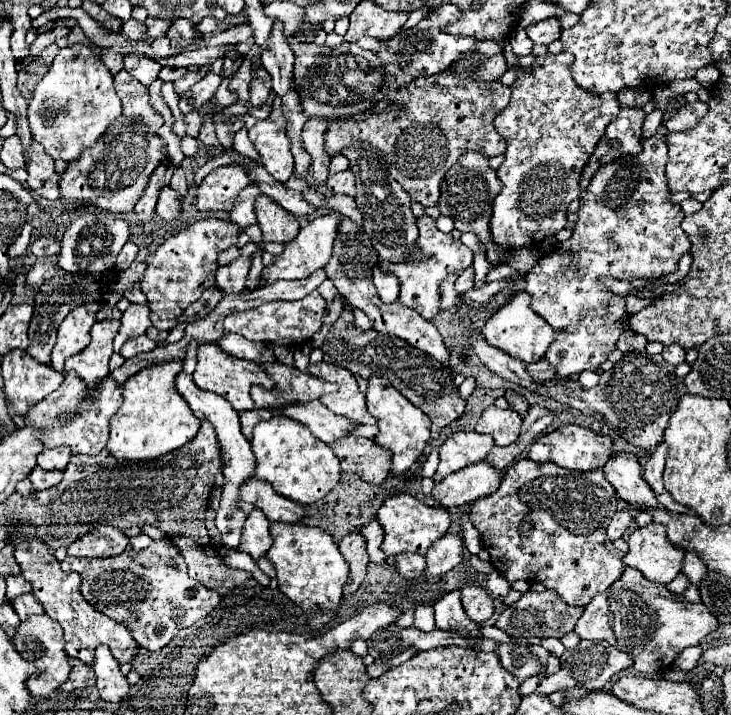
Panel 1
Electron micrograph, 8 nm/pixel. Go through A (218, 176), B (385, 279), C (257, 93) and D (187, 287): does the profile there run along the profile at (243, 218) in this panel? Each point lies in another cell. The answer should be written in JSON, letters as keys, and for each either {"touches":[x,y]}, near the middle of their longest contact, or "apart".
{"A":{"touches":[237,196]},"B":"apart","C":"apart","D":{"touches":[236,224]}}

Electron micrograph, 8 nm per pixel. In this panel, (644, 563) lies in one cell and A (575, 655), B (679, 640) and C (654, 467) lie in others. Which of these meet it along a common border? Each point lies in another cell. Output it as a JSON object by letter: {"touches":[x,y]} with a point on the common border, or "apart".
{"A":"apart","B":{"touches":[646,577]},"C":"apart"}

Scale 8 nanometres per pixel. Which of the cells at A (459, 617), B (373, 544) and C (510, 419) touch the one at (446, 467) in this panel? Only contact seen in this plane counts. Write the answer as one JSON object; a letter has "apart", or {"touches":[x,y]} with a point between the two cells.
{"A":"apart","B":"apart","C":{"touches":[488,434]}}

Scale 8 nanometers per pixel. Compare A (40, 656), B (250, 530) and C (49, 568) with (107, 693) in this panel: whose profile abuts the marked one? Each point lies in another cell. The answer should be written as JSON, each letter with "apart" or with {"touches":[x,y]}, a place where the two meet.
{"A":"apart","B":"apart","C":{"touches":[110,652]}}

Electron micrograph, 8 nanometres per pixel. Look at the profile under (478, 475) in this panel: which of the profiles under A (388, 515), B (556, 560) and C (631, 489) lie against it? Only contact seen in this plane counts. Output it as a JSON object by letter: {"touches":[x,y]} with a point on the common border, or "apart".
{"A":{"touches":[439,506]},"B":{"touches":[491,492]},"C":"apart"}

